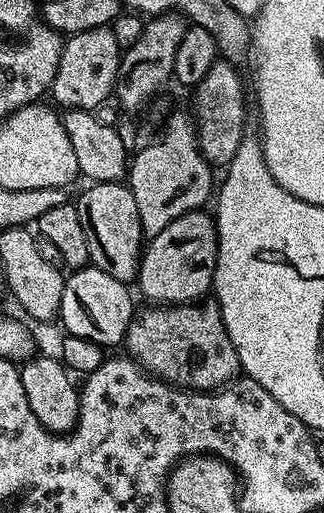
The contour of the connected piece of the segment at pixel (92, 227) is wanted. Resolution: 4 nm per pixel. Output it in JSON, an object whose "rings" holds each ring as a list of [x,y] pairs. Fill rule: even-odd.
{"rings":[[[124,182],[89,183],[75,206],[79,221],[83,221],[83,233],[87,233],[87,249],[92,266],[111,273],[115,281],[129,285],[138,278],[143,254],[143,232],[139,208],[135,206],[133,191]]]}

